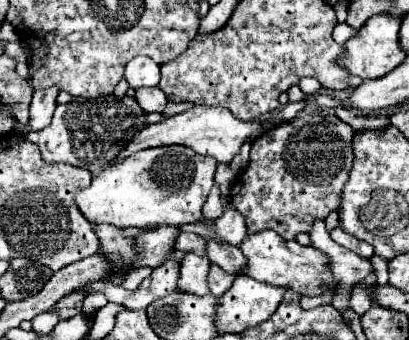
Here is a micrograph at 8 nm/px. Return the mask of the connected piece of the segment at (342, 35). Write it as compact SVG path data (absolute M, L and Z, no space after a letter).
M338 23L336 25L336 29L334 29L334 41L336 43L340 43L340 45L344 45L350 37L354 37L358 31L354 29L354 27L350 27L348 23Z

